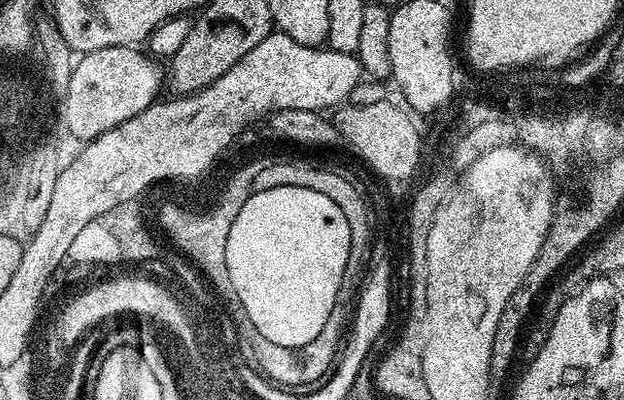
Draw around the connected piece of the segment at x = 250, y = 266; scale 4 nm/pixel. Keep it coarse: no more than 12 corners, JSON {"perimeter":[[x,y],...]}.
{"perimeter":[[318,191],[251,193],[226,266],[258,329],[310,341],[348,221]]}

